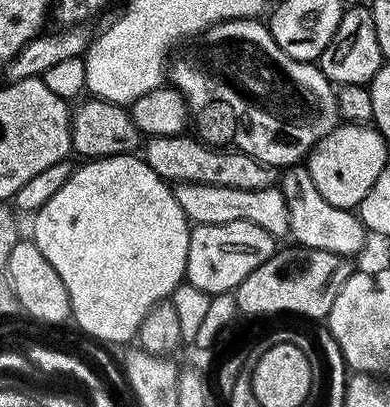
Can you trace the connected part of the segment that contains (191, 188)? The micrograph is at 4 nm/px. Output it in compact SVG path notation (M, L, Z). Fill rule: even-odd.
M181 183L175 188L175 193L182 213L193 224L226 225L226 221L250 221L273 237L289 234L287 203L279 186L273 185L266 189L230 189L222 185Z

